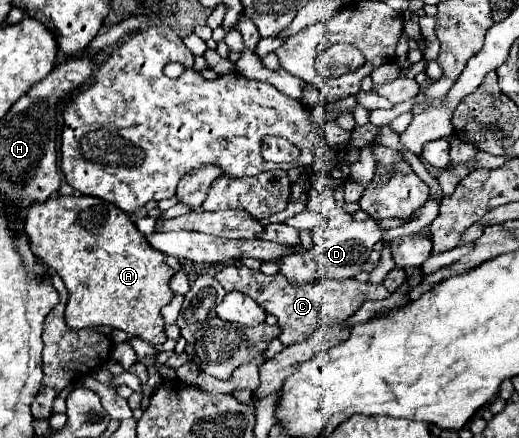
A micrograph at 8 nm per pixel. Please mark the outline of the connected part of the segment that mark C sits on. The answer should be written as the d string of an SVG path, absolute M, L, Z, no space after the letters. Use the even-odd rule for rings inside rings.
M226 266L214 276L226 292L238 290L260 302L260 306L278 318L280 336L278 340L284 346L292 346L296 342L306 340L316 328L320 326L334 326L350 318L364 302L368 300L384 300L390 296L384 284L372 284L372 282L358 282L356 278L348 280L336 280L336 278L324 278L324 282L310 282L308 286L292 286L284 278L284 274L266 276L262 272L250 270L246 266Z

